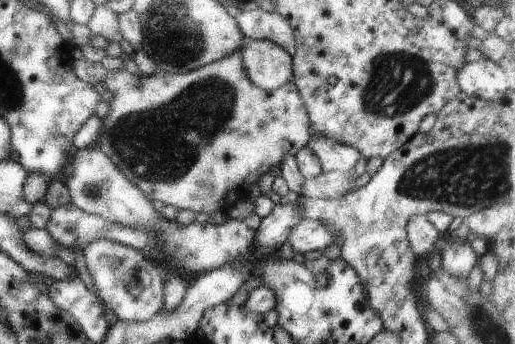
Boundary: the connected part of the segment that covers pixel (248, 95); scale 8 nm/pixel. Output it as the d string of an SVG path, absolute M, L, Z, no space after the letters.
M235 49L228 57L223 57L219 61L203 65L188 73L170 73L159 70L155 76L133 75L125 69L107 71L105 76L105 87L113 93L113 98L109 102L111 108L109 115L102 119L101 131L97 137L97 147L105 153L113 164L131 181L149 201L161 201L164 205L171 205L183 210L192 210L195 213L212 213L219 211L228 215L229 211L235 206L237 201L247 199L251 192L251 186L258 183L258 179L264 174L269 173L269 169L280 168L285 157L295 156L307 146L309 142L310 127L309 113L303 104L303 99L295 87L295 83L288 82L278 89L267 90L255 86L247 76L241 49Z

